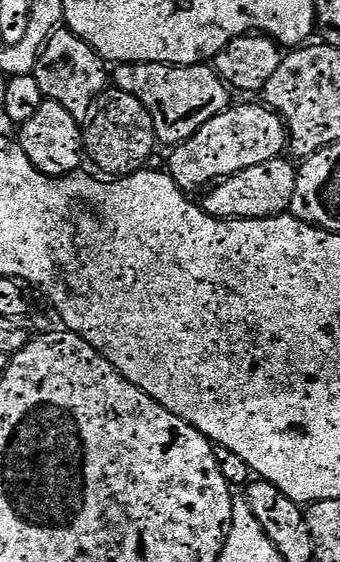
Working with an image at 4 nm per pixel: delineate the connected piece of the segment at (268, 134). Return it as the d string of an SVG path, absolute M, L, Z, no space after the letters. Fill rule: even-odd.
M237 105L208 119L188 140L169 150L168 176L180 190L198 189L201 185L210 187L248 167L266 165L273 159L274 137L267 115L254 105Z

